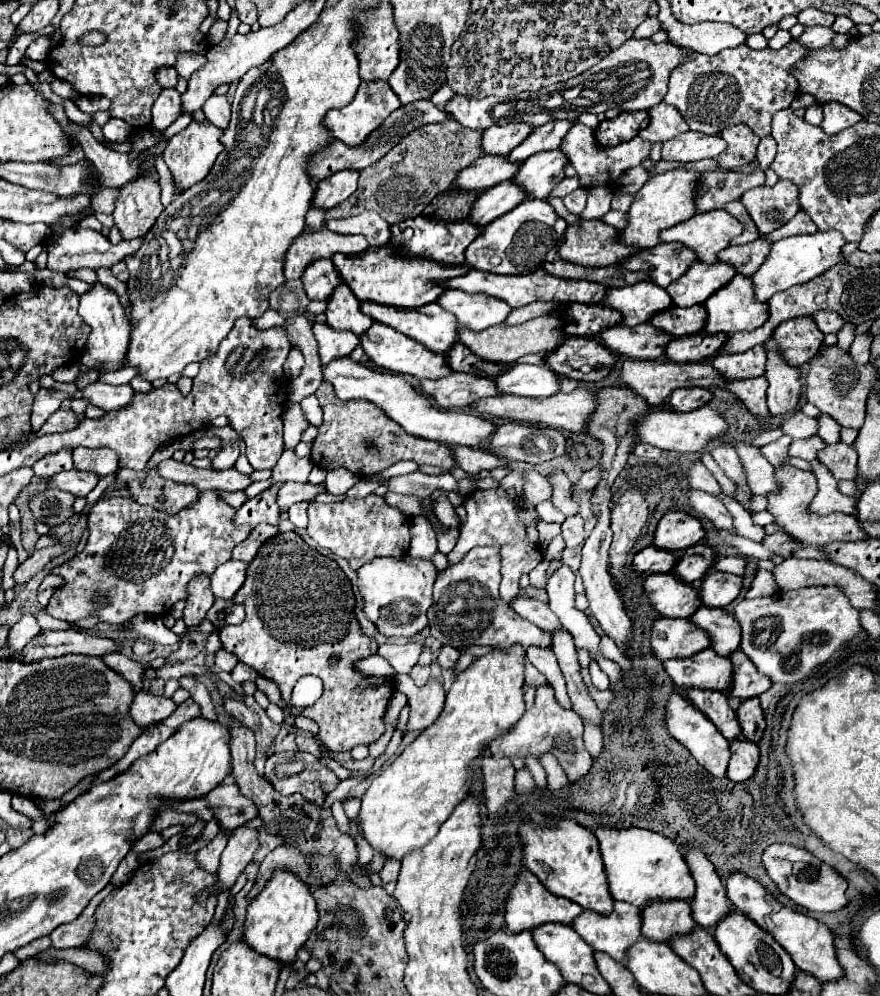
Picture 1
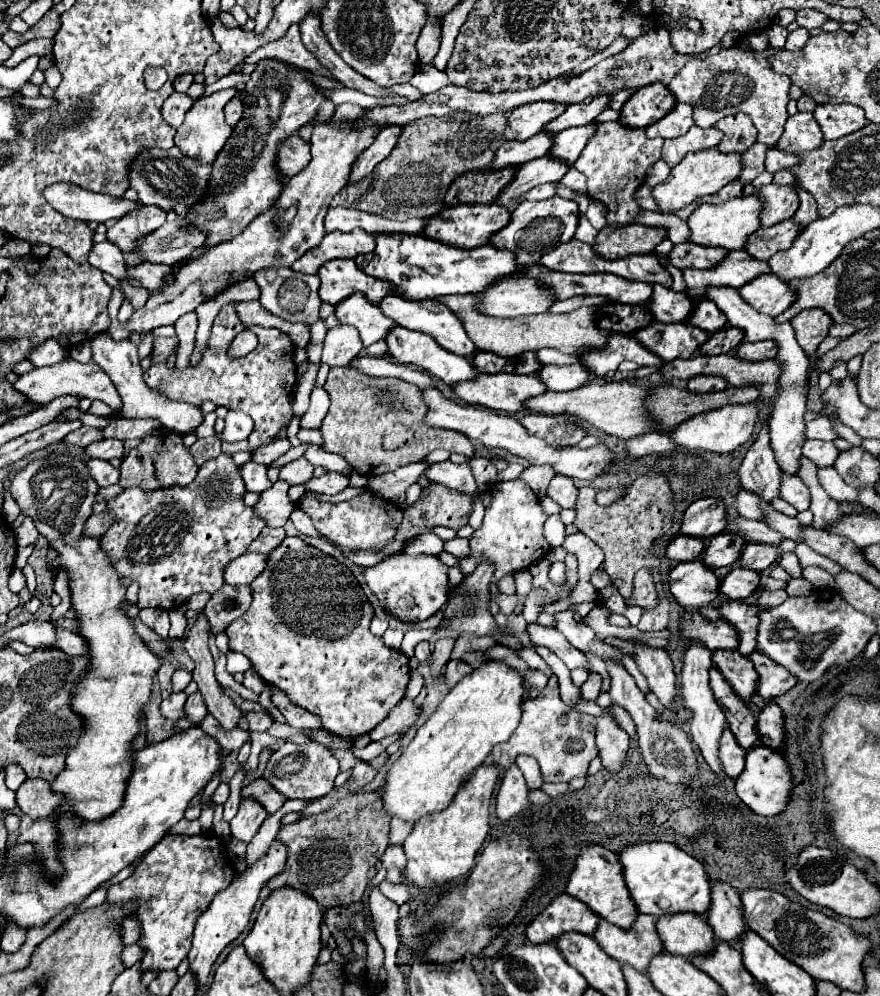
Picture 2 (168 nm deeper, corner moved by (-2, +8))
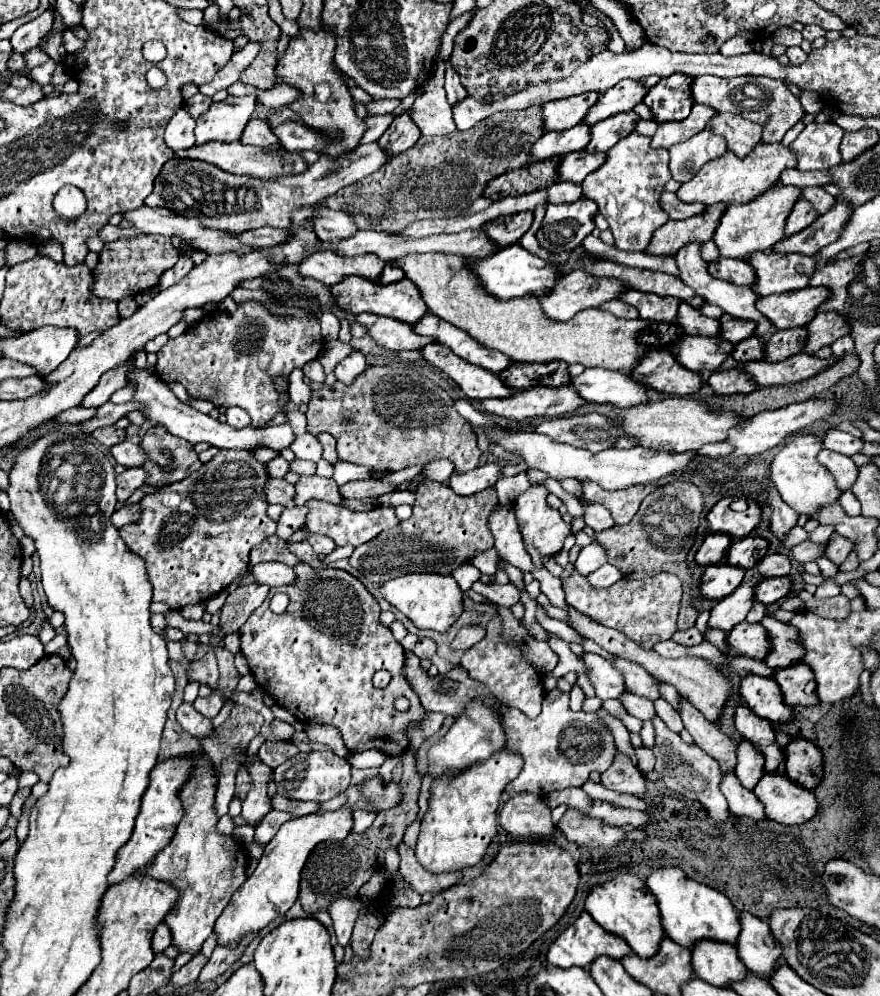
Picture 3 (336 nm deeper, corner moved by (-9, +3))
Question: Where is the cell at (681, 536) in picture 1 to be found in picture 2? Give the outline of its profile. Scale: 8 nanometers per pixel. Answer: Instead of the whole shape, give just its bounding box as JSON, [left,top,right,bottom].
[680,498,726,538]

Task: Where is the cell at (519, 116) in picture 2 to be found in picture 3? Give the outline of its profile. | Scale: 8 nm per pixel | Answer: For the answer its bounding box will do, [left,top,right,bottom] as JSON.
[543,93,599,131]

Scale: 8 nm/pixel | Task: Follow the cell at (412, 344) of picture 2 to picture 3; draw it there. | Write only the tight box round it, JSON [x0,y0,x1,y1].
[421,343,515,399]

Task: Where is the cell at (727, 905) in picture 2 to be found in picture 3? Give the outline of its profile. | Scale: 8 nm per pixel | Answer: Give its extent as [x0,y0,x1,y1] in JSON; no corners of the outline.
[737,913,779,979]

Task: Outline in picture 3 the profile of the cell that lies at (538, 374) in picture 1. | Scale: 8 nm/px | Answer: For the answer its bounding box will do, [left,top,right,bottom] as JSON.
[571,369,649,409]

